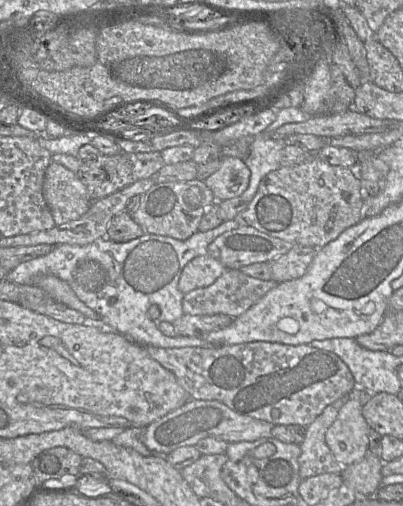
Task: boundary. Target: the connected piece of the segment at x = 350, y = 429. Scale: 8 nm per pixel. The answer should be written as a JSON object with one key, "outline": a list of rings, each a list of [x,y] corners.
{"outline":[[[357,387],[349,393],[335,421],[326,431],[325,442],[334,459],[343,467],[360,461],[368,453],[368,435],[371,429],[362,414],[362,407],[368,394],[373,393],[367,393],[365,390]]]}

